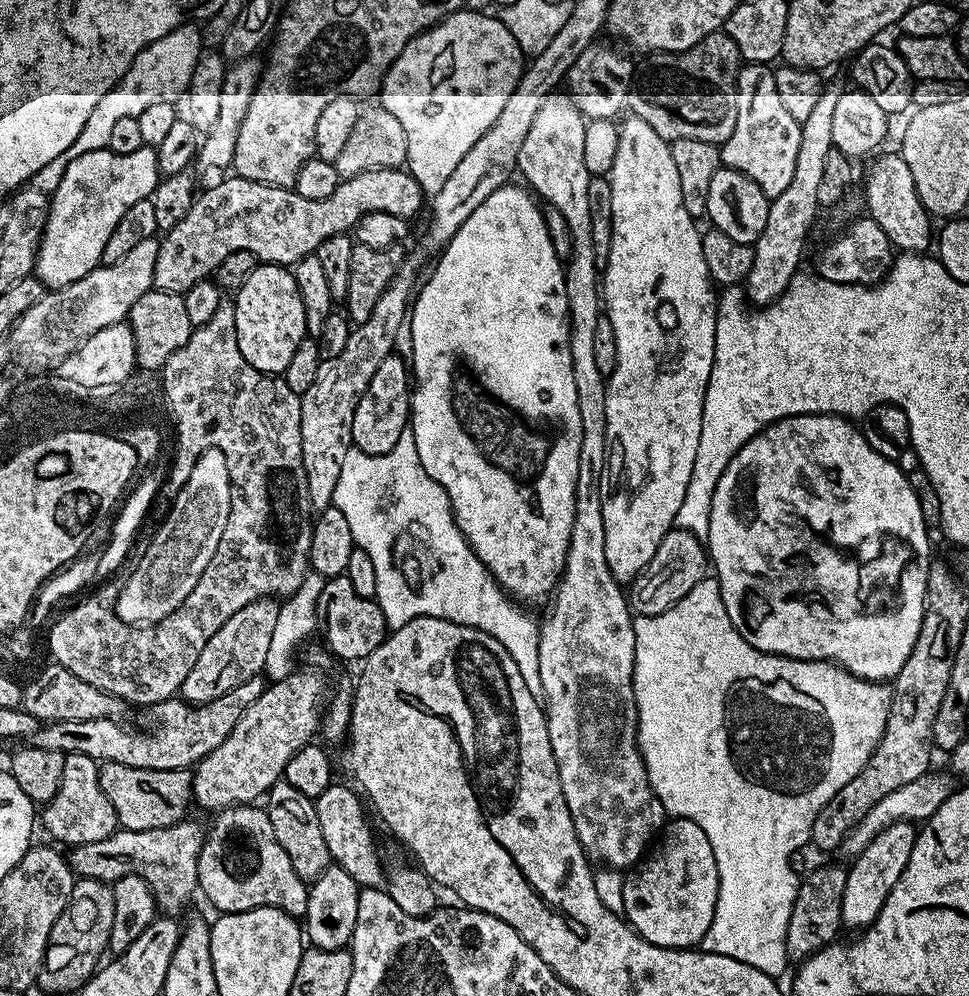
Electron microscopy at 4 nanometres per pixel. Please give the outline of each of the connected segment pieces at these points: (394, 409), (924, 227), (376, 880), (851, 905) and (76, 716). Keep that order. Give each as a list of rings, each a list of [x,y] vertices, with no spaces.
[[[397,354],[384,358],[354,410],[351,434],[354,447],[368,455],[386,455],[392,451],[402,430],[410,424],[412,389],[409,361]]]
[[[899,151],[879,156],[871,161],[873,164],[864,176],[864,204],[868,207],[867,215],[874,222],[878,222],[882,230],[886,230],[886,238],[890,238],[893,249],[900,252],[927,253],[934,244],[934,220],[918,198],[914,174],[910,174],[910,166],[906,166]]]
[[[334,782],[322,790],[320,796],[315,797],[318,827],[322,830],[331,863],[346,870],[346,874],[350,874],[350,878],[354,878],[354,882],[361,888],[379,888],[384,884],[385,865],[380,864],[380,856],[376,853],[376,840],[372,837],[372,828],[364,813],[365,801],[361,793],[355,787],[352,788]]]
[[[907,820],[894,822],[892,826],[886,826],[886,830],[882,830],[866,846],[866,850],[862,850],[862,854],[858,854],[851,861],[846,878],[846,890],[842,890],[842,918],[844,919],[843,927],[845,929],[863,930],[876,921],[886,898],[890,894],[890,890],[894,890],[898,878],[902,878],[902,870],[906,870],[906,862],[910,862],[910,850],[914,850],[917,831],[918,828],[915,823]]]
[[[49,663],[49,668],[44,668],[29,684],[23,685],[24,699],[22,707],[35,720],[51,722],[82,722],[86,718],[110,718],[120,720],[126,705],[117,696],[111,696],[103,692],[98,686],[90,686],[90,682],[82,682],[78,674],[70,674],[70,670],[63,668],[61,664]]]

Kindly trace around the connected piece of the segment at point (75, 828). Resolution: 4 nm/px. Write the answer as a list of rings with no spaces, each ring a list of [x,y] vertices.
[[[70,754],[65,756],[62,766],[62,782],[58,786],[58,794],[42,808],[42,824],[56,840],[67,846],[102,842],[102,838],[111,836],[118,825],[114,806],[110,806],[110,798],[102,794],[100,785],[100,764],[94,758],[86,758],[86,754]]]

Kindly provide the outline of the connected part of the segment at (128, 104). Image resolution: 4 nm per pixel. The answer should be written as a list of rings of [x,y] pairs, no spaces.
[[[192,22],[182,23],[170,30],[170,34],[146,45],[134,58],[124,77],[104,95],[98,106],[94,106],[90,118],[86,118],[86,126],[82,126],[82,134],[78,134],[74,142],[72,152],[79,154],[108,147],[110,130],[114,127],[114,122],[122,118],[136,118],[153,102],[175,101],[187,92],[194,74],[194,66],[198,66],[201,55],[202,32]]]

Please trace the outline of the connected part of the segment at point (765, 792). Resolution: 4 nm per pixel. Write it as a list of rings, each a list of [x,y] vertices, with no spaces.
[[[715,578],[701,580],[694,586],[694,590],[690,590],[690,594],[674,602],[674,606],[670,606],[662,614],[636,616],[632,625],[636,639],[632,675],[636,699],[636,742],[640,745],[648,781],[669,817],[689,820],[702,826],[702,834],[710,838],[714,862],[718,862],[718,902],[714,918],[710,922],[710,930],[706,930],[699,947],[706,952],[726,954],[726,958],[738,958],[738,962],[746,962],[746,966],[754,966],[754,970],[762,970],[762,974],[780,978],[784,967],[789,967],[790,964],[786,954],[786,926],[794,910],[798,887],[798,877],[788,865],[790,854],[794,850],[803,849],[811,841],[814,818],[818,818],[822,806],[826,806],[826,802],[830,802],[830,798],[834,798],[834,794],[838,794],[838,790],[842,790],[842,786],[846,786],[850,778],[857,776],[872,757],[872,752],[886,730],[892,689],[884,682],[858,678],[826,660],[791,660],[750,646],[750,642],[746,642],[742,634],[738,634],[734,622],[730,622],[730,614],[726,614],[726,606],[720,593],[720,581]]]

